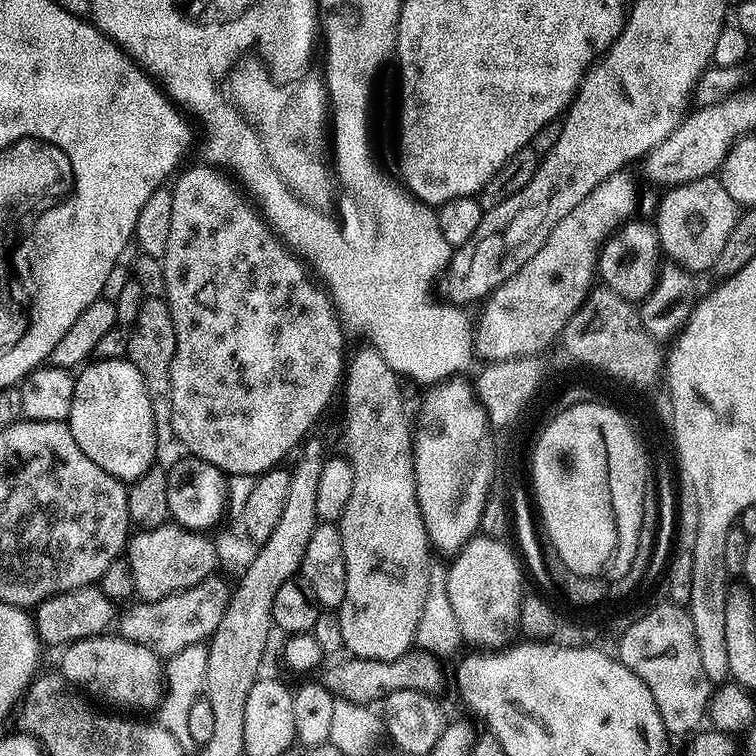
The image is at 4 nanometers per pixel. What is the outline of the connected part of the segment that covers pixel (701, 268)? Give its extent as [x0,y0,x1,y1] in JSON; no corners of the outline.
[654,175,741,274]

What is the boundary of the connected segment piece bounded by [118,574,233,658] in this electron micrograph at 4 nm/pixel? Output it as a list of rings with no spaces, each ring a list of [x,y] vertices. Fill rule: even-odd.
[[[213,574],[201,584],[183,588],[180,592],[172,592],[157,600],[133,603],[128,606],[133,608],[128,608],[125,612],[123,609],[119,613],[118,634],[130,642],[138,642],[138,646],[146,646],[146,650],[161,658],[174,656],[195,644],[203,645],[212,639],[214,630],[218,630],[218,622],[222,622],[226,614],[232,590],[231,583],[227,584],[220,574]]]

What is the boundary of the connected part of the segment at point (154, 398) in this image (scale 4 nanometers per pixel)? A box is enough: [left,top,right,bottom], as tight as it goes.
[126,298,175,442]

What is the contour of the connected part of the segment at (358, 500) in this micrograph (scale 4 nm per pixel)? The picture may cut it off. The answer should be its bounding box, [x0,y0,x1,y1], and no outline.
[338,346,430,660]

